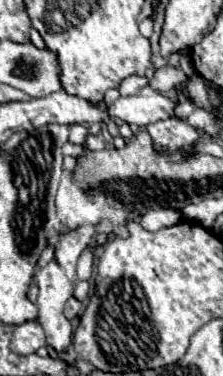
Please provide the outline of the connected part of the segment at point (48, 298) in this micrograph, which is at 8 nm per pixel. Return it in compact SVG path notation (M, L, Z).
M50 261L44 269L36 273L38 291L38 323L46 333L48 347L64 351L72 343L72 325L64 317L64 303L72 297L74 283L56 267L56 261Z

